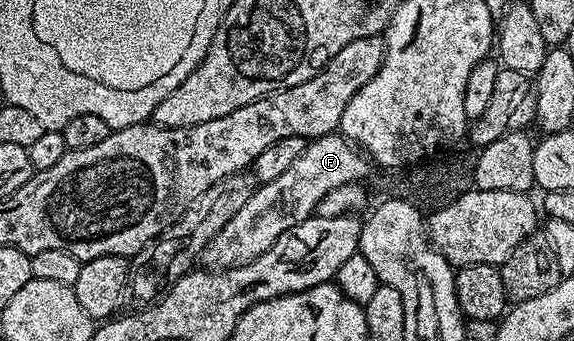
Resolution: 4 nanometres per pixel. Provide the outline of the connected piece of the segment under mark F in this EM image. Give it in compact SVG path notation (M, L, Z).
M341 134L318 136L308 143L306 150L293 161L289 170L285 170L285 174L281 174L281 178L273 178L256 187L249 202L245 202L245 206L241 206L241 210L237 210L237 214L233 214L233 218L229 218L229 222L225 222L207 243L202 263L207 263L204 265L208 269L222 270L253 262L253 258L269 250L285 232L316 215L321 198L325 198L329 190L366 181L367 164L368 157Z

